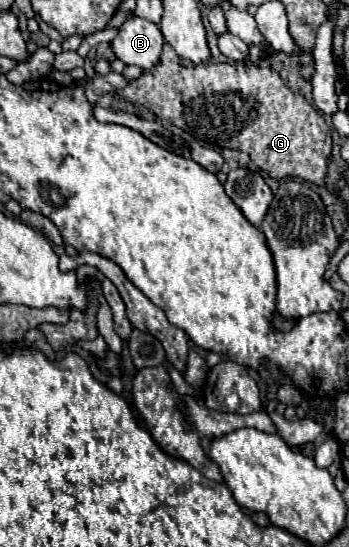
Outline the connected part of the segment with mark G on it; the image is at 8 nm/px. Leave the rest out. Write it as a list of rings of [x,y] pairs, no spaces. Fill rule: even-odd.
[[[165,44],[161,62],[141,74],[141,78],[129,82],[123,90],[117,90],[117,96],[129,100],[131,104],[141,104],[151,110],[157,118],[169,120],[177,128],[193,134],[195,138],[207,142],[213,148],[233,148],[247,152],[261,170],[265,170],[271,178],[301,178],[305,182],[313,182],[317,186],[325,186],[327,176],[327,158],[331,154],[331,132],[325,124],[323,116],[305,102],[301,94],[291,92],[279,74],[273,68],[261,68],[257,62],[267,58],[267,52],[259,46],[249,46],[249,60],[235,64],[213,64],[203,62],[197,66],[183,66],[181,58],[175,50]]]

